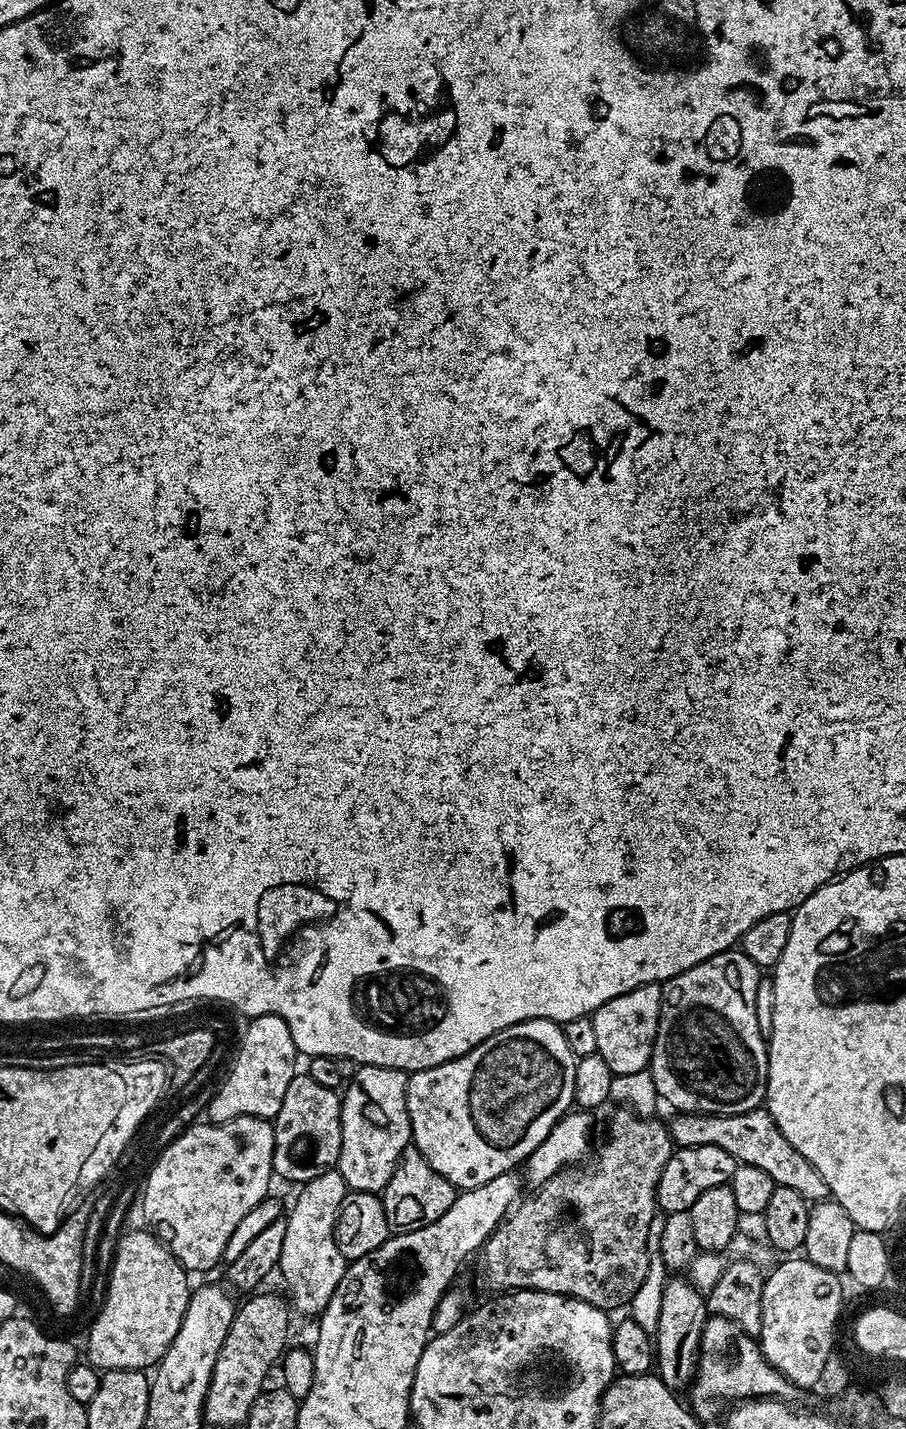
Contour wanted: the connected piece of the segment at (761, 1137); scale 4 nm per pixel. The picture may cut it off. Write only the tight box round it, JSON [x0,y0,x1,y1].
[670,1110,830,1202]

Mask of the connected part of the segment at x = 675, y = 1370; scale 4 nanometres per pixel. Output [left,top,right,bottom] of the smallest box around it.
[654,1278,709,1390]

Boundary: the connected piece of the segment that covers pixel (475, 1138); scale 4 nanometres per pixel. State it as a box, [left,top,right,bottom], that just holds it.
[408,1020,577,1190]

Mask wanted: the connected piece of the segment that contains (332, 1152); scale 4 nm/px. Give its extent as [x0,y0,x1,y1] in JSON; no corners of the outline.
[272,1074,342,1186]

